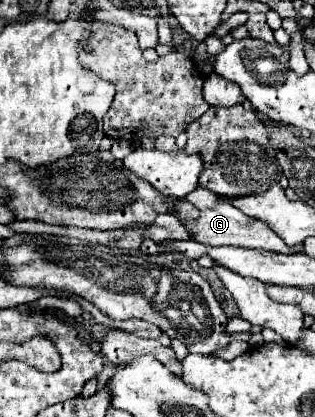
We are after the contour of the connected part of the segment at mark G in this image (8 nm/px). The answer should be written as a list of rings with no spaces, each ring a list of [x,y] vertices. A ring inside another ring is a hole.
[[[197,187],[195,191],[189,193],[189,197],[175,199],[175,197],[165,197],[165,201],[173,207],[177,201],[189,201],[193,207],[199,209],[199,219],[183,219],[179,211],[171,211],[171,215],[179,217],[185,225],[185,229],[191,233],[191,239],[205,243],[205,245],[235,245],[235,247],[249,247],[249,249],[265,249],[265,251],[275,251],[275,253],[291,253],[291,249],[275,235],[267,225],[263,225],[259,219],[243,215],[237,207],[233,207],[227,199],[221,199],[213,191],[207,191],[203,187]]]

